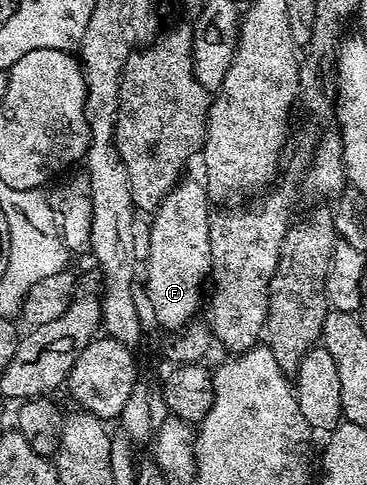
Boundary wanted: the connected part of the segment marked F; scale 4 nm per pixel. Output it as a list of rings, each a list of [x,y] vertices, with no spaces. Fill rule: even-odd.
[[[183,178],[178,185],[162,199],[153,213],[154,221],[150,224],[150,249],[144,252],[144,268],[146,264],[146,296],[150,299],[150,308],[154,311],[154,320],[162,328],[181,330],[195,319],[198,307],[204,304],[204,289],[210,274],[210,196],[207,185],[201,179]]]

